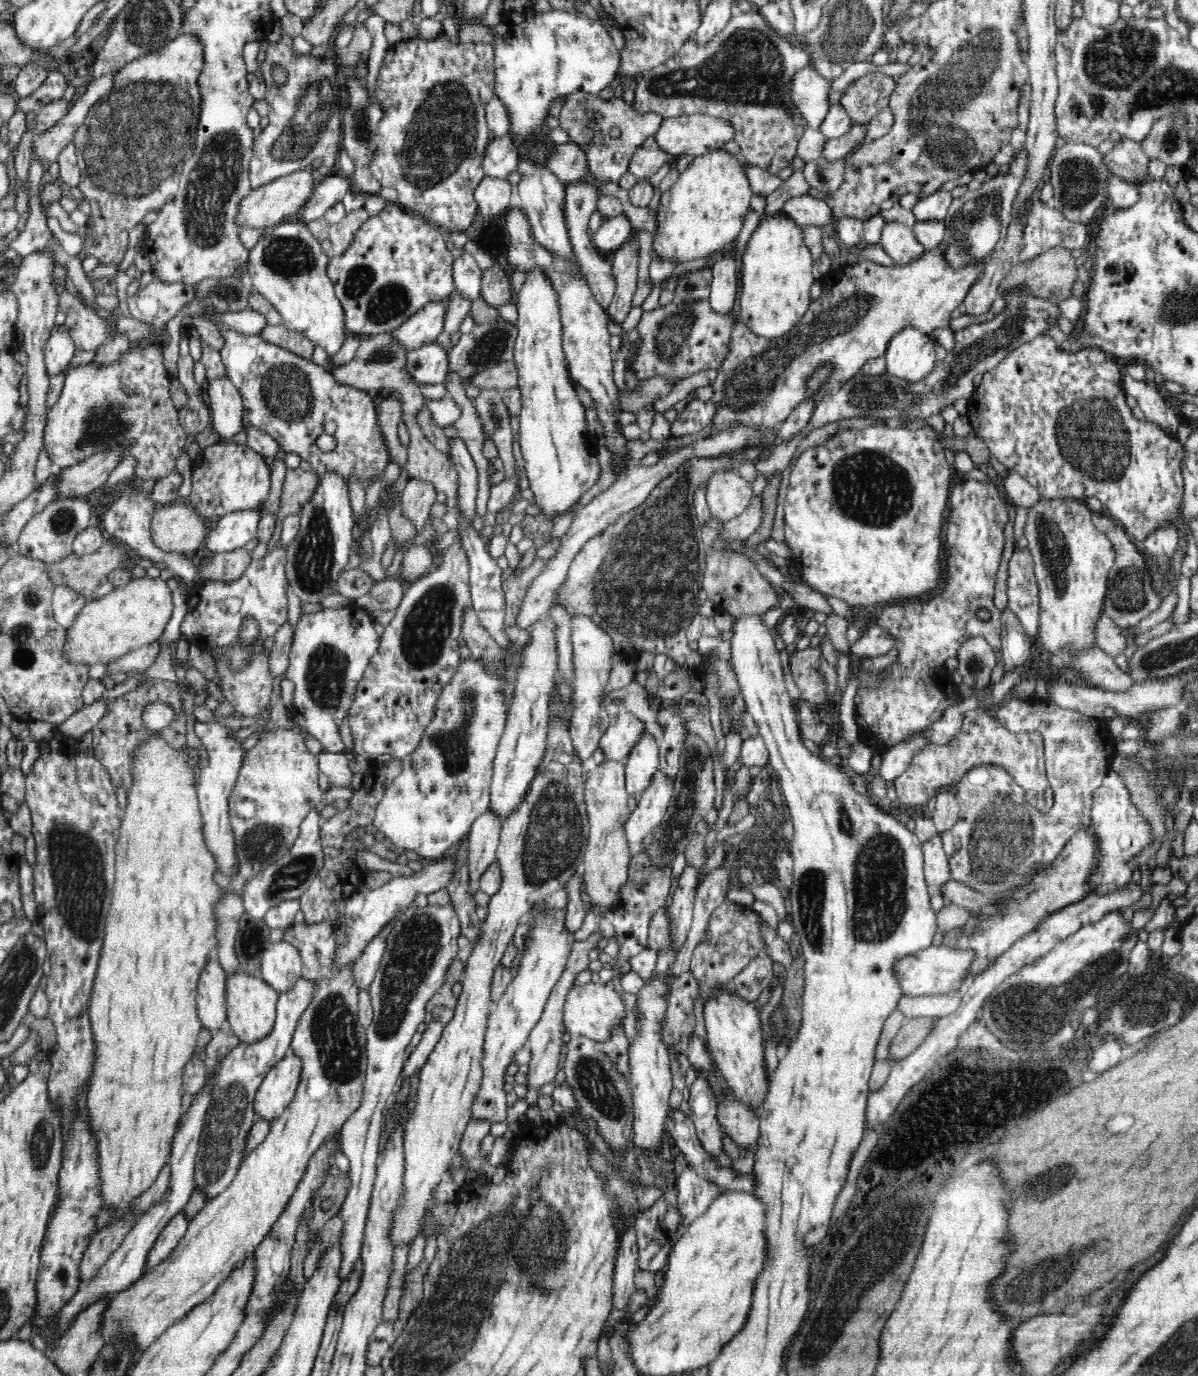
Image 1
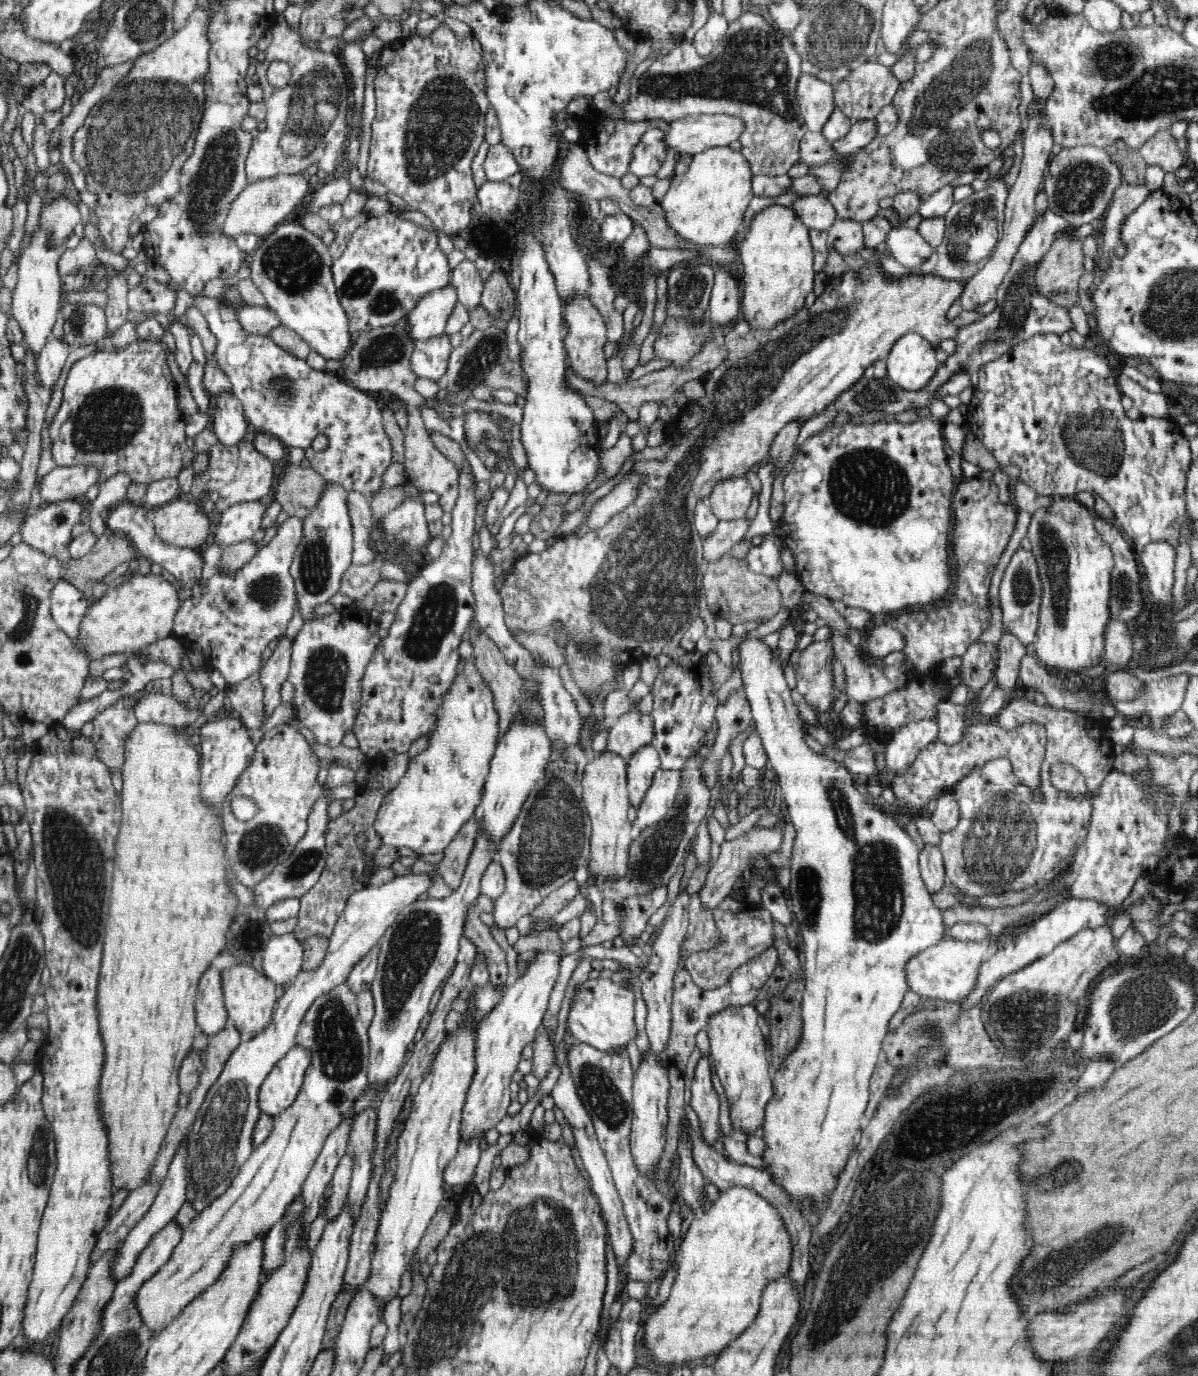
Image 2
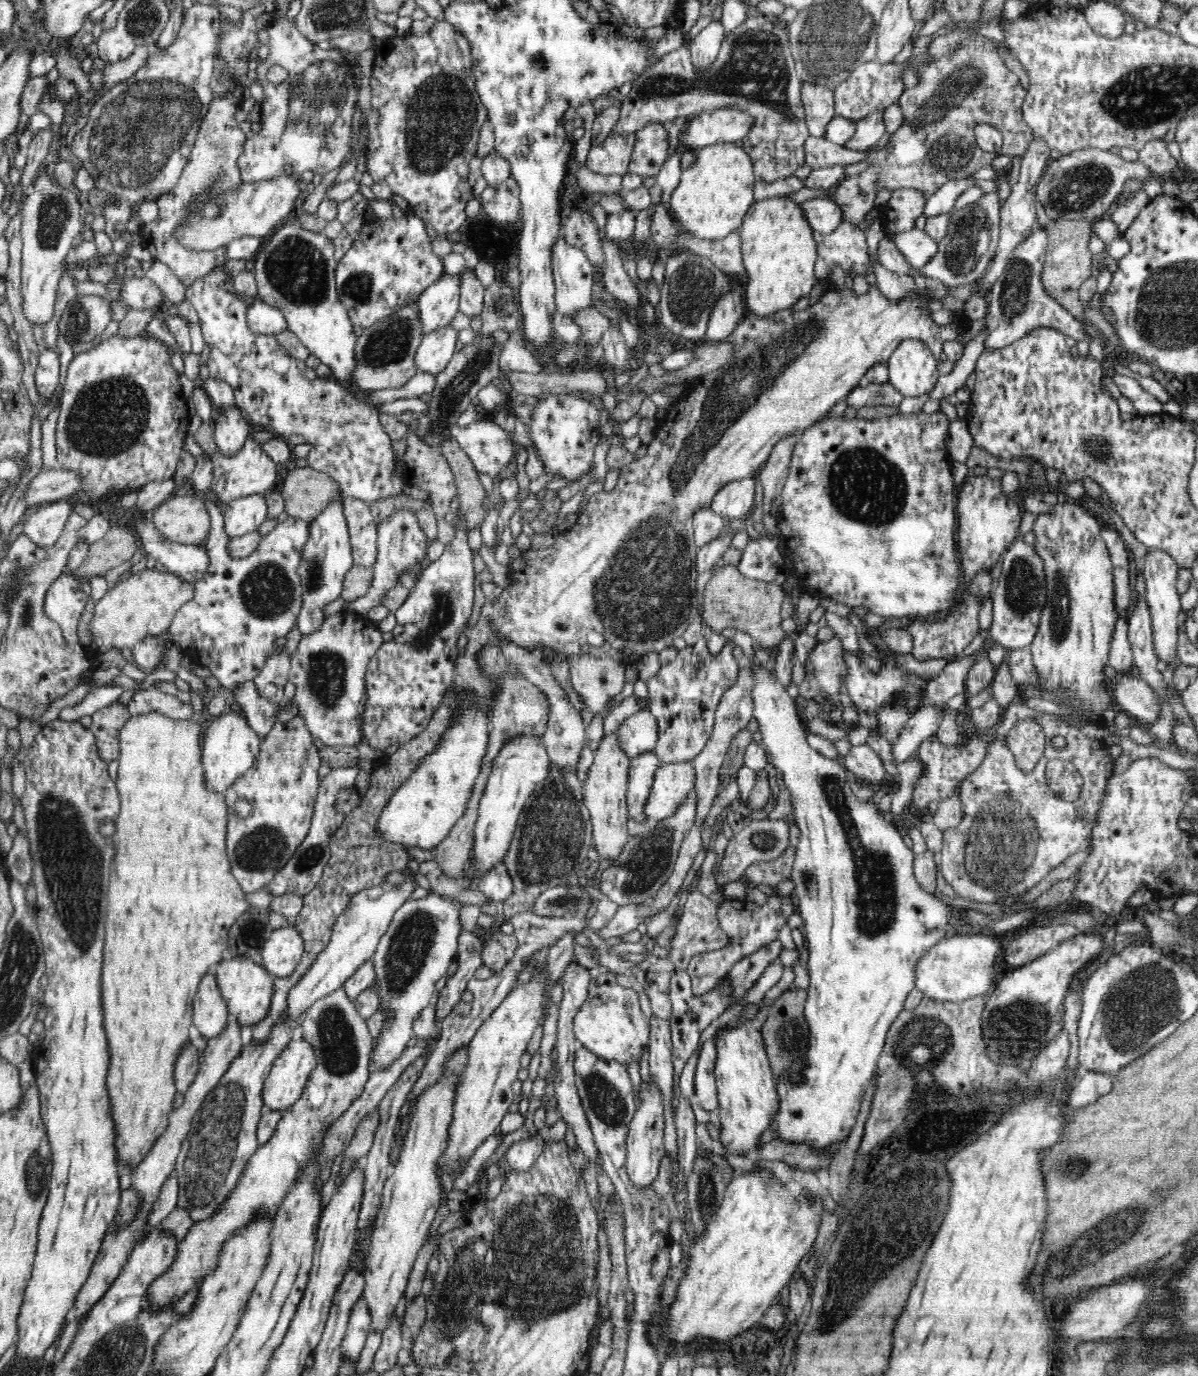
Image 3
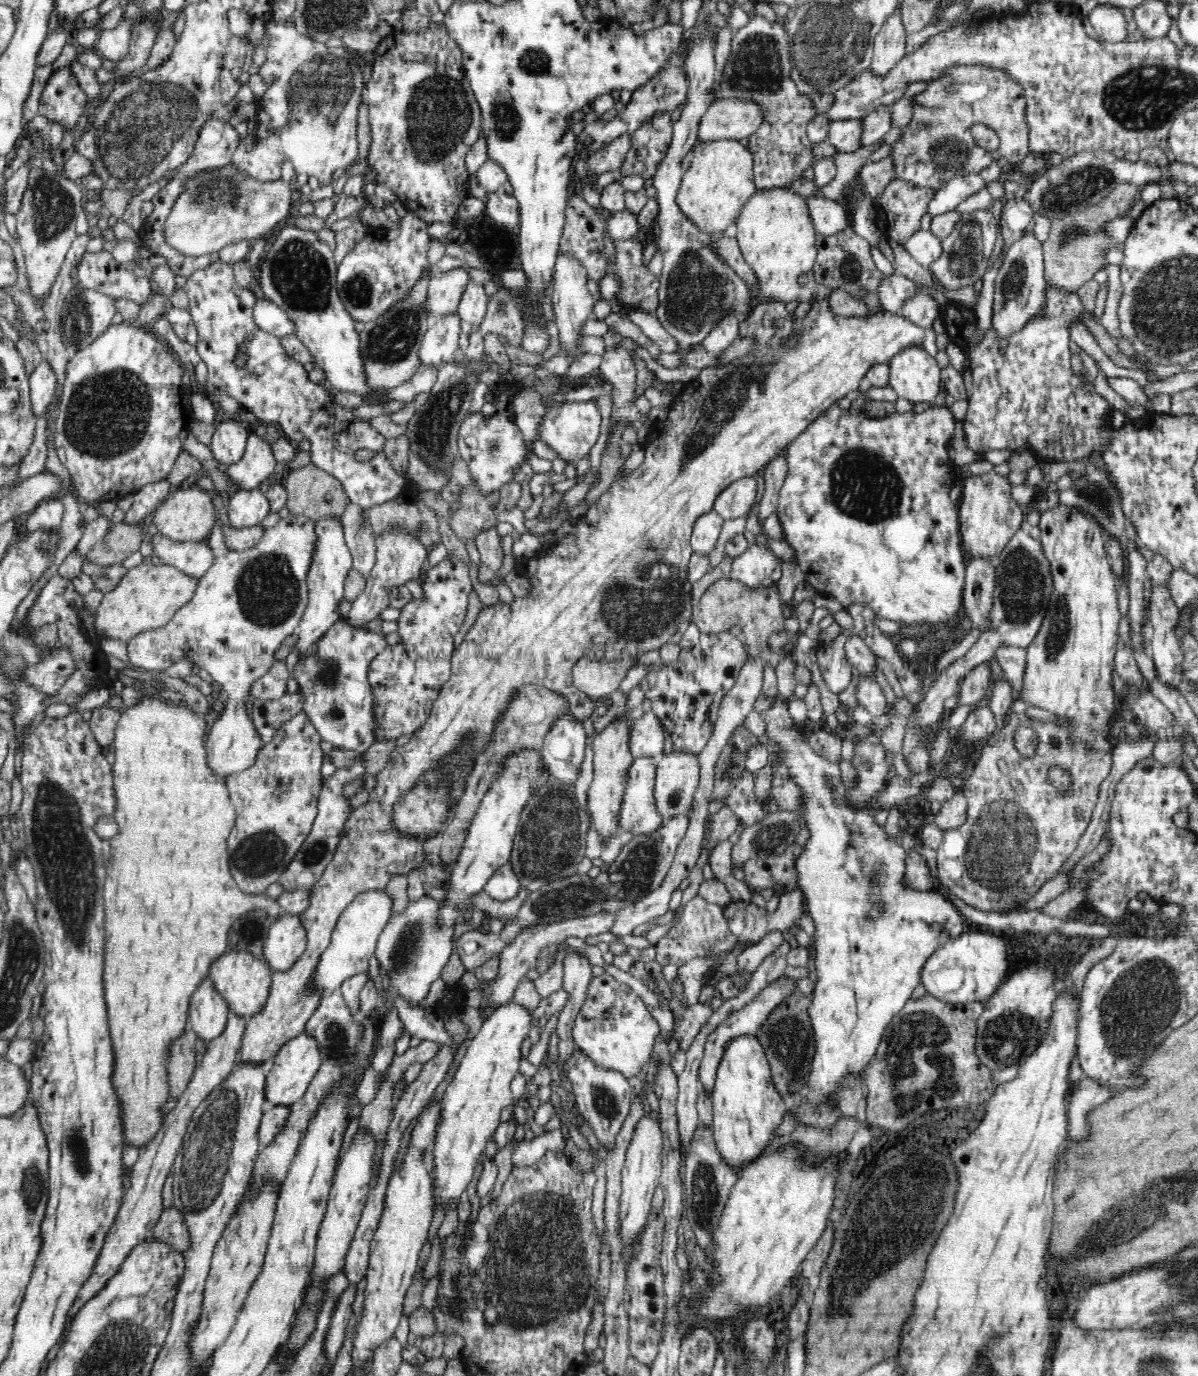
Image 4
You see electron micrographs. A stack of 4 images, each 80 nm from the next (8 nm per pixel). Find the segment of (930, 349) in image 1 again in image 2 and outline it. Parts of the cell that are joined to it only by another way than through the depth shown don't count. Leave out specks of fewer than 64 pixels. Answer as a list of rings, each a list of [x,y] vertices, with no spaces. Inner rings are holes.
[[[914,332],[896,340],[885,361],[887,377],[910,391],[928,386],[939,366],[931,342]]]

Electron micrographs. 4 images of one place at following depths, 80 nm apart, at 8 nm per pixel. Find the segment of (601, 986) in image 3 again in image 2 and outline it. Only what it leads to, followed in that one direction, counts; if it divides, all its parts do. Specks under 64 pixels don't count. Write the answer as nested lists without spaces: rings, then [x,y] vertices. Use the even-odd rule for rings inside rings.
[[[610,978],[588,979],[576,992],[576,1001],[571,1006],[567,1030],[580,1043],[586,1043],[604,1052],[616,1052],[638,1036],[634,1023],[636,996],[631,990],[618,986]]]

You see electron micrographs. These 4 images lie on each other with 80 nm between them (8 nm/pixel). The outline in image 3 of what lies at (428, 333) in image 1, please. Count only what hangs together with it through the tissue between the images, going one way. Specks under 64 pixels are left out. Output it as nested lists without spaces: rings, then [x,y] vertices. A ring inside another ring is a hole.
[[[442,275],[418,296],[418,315],[422,334],[450,325],[456,316],[460,298],[460,275]]]

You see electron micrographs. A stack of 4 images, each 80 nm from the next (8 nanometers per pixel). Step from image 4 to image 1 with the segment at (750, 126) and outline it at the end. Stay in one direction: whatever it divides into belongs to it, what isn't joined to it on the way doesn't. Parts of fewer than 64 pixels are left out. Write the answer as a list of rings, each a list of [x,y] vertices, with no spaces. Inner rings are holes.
[[[704,114],[664,119],[654,134],[666,153],[694,157],[722,149],[734,136],[735,129],[729,122]]]

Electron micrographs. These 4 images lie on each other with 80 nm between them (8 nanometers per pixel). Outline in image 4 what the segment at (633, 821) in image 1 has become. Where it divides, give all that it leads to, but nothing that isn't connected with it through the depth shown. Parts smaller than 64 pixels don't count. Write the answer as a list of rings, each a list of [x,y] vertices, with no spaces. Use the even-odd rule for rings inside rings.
[[[672,752],[658,759],[654,799],[664,820],[690,810],[700,780],[698,757],[686,752]]]

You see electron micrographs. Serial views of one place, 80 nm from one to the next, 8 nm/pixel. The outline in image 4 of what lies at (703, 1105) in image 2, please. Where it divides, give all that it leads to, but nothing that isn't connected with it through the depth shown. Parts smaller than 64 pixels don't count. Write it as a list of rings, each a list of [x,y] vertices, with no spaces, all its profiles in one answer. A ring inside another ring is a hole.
[[[780,976],[778,980],[771,982],[766,988],[763,988],[752,1002],[748,1002],[741,1010],[734,1012],[731,1016],[728,1016],[718,1027],[716,1027],[710,1036],[706,1038],[704,1044],[704,1052],[702,1060],[699,1064],[699,1080],[703,1085],[702,1092],[706,1092],[712,1095],[712,1089],[714,1087],[717,1078],[717,1068],[724,1056],[724,1050],[728,1046],[730,1040],[738,1038],[738,1036],[755,1036],[758,1032],[758,1028],[761,1028],[761,1024],[785,999],[788,999],[790,994],[793,994],[797,988],[797,982],[789,980],[785,976]]]

